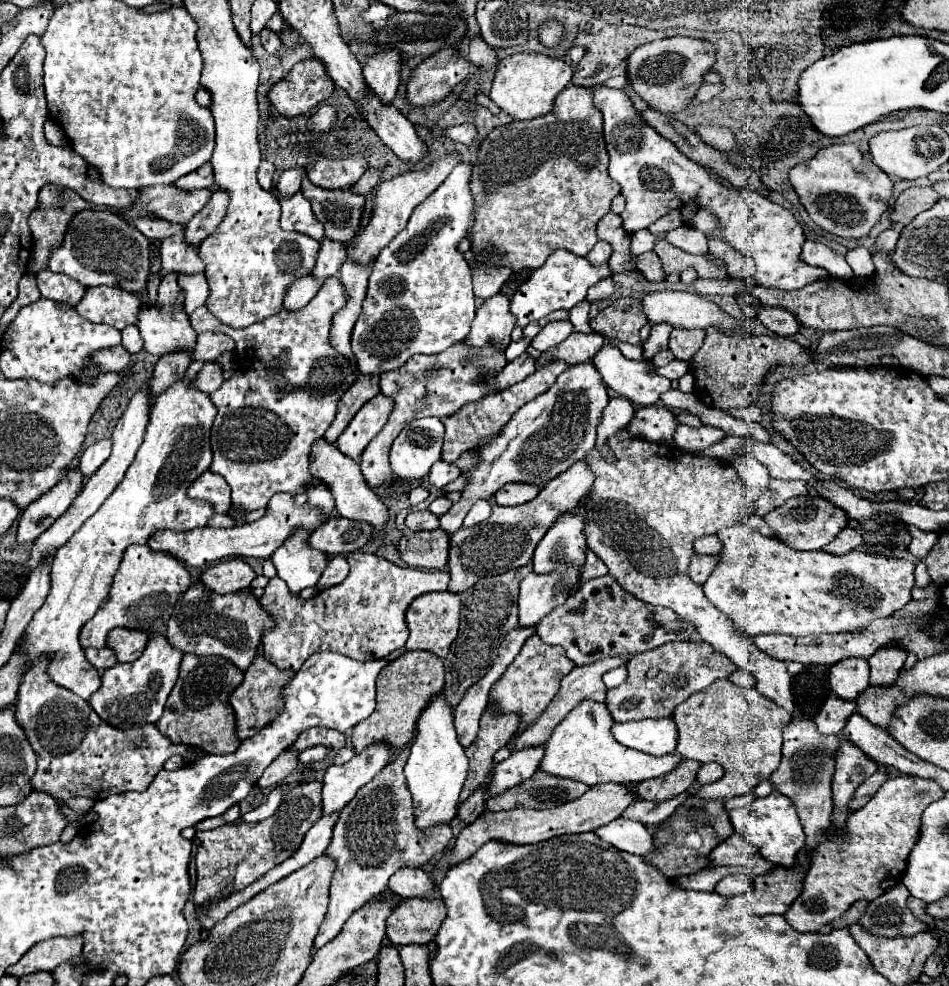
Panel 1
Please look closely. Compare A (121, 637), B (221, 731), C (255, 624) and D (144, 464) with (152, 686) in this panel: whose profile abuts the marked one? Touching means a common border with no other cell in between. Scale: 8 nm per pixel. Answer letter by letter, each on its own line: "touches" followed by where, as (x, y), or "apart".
A: touches (138, 656)
B: touches (171, 689)
C: touches (171, 644)
D: touches (96, 690)

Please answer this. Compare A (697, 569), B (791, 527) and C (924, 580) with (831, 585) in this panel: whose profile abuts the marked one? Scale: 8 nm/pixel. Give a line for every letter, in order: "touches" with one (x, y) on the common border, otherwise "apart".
A: touches (712, 571)
B: touches (797, 548)
C: touches (914, 576)

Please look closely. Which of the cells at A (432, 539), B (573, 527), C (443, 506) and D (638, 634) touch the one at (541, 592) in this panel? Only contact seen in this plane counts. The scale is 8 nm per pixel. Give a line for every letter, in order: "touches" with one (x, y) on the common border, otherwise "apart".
A: apart
B: touches (556, 572)
C: apart
D: touches (550, 612)

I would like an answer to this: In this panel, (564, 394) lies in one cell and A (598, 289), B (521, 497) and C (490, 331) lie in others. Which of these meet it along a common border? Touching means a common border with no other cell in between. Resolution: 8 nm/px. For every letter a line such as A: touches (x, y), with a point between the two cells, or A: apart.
A: apart
B: touches (517, 482)
C: apart

